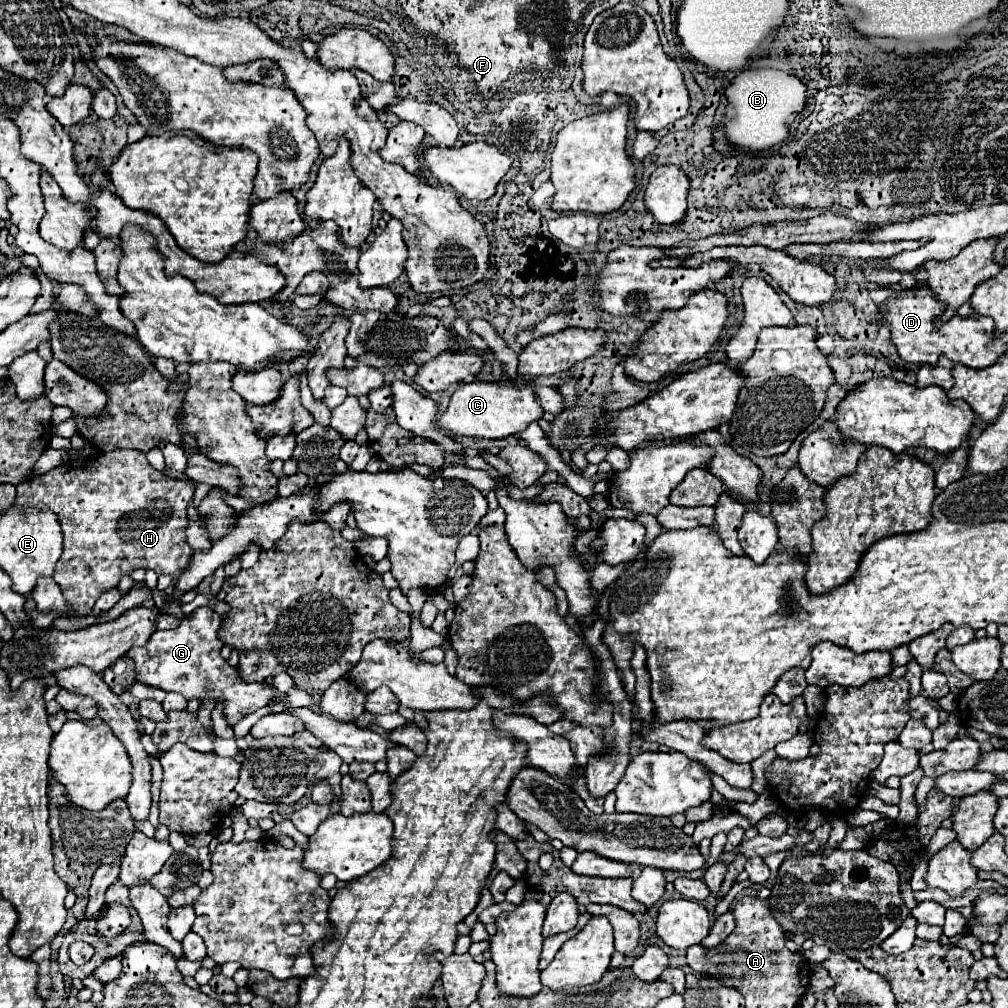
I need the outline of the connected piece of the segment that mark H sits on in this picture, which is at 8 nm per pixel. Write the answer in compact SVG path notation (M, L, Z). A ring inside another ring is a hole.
M113 449L99 453L89 465L65 463L51 469L45 475L33 475L29 481L17 485L17 505L27 507L49 507L63 527L65 547L61 561L57 563L53 579L63 589L65 599L73 605L77 615L89 615L95 601L107 591L119 585L123 575L131 575L135 569L153 569L157 575L179 577L191 563L193 549L185 541L187 505L193 497L195 487L181 479L167 479L155 471L145 453L137 449Z

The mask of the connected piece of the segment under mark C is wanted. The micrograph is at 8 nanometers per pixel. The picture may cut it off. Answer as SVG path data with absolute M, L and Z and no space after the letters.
M469 381L461 383L453 393L447 411L443 411L437 419L437 425L451 435L465 437L483 437L483 439L503 439L523 431L531 421L541 419L543 409L535 401L535 393L527 385L505 387L499 383L487 381Z

